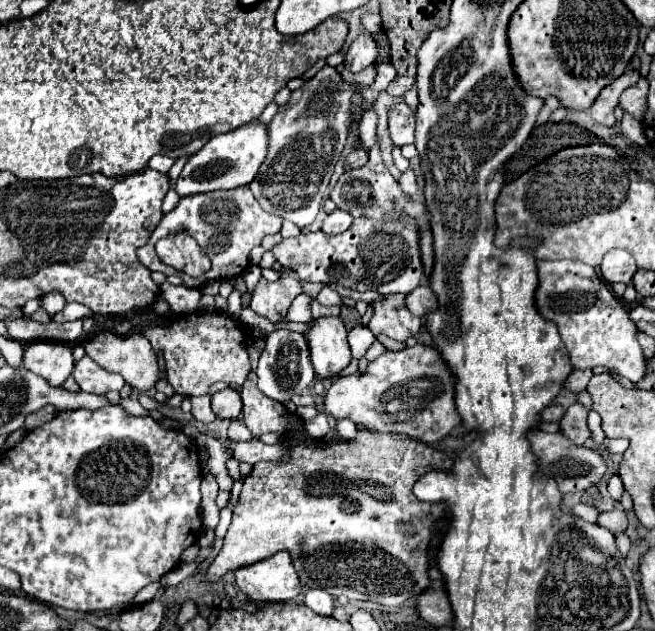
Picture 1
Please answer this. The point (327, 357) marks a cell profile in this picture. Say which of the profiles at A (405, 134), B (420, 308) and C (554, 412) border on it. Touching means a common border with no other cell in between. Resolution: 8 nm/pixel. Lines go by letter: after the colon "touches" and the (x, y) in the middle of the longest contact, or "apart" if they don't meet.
A: apart
B: apart
C: apart

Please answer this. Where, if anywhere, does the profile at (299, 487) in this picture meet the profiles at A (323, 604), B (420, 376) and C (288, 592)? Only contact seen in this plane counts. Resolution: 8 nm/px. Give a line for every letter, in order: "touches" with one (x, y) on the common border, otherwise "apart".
A: touches (325, 590)
B: touches (389, 432)
C: touches (270, 556)

